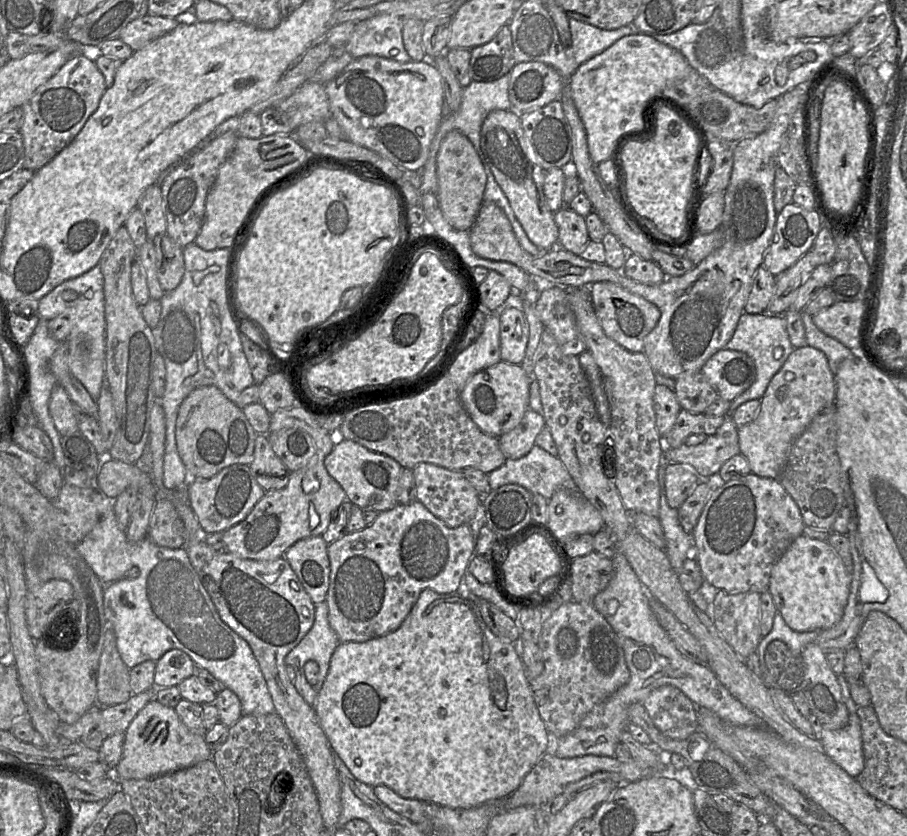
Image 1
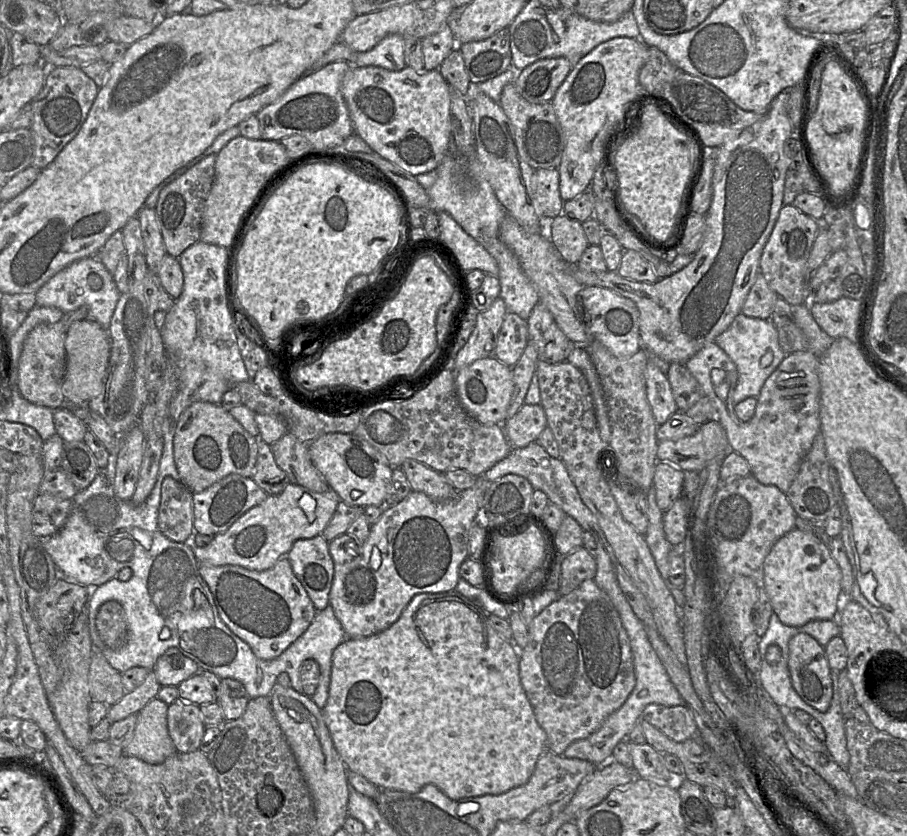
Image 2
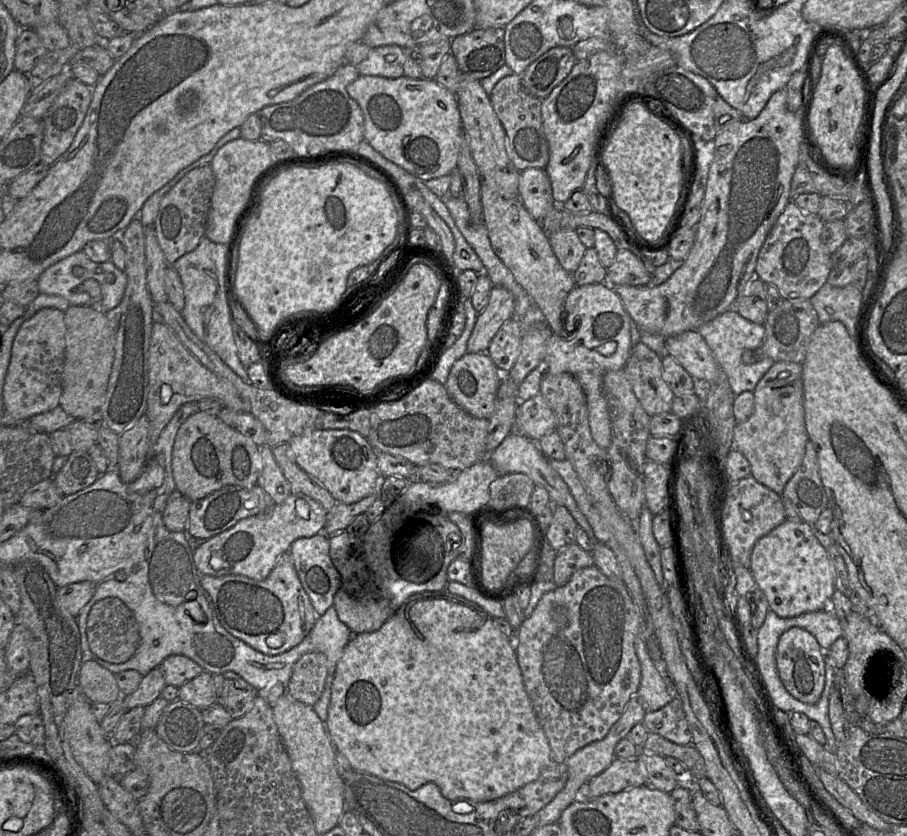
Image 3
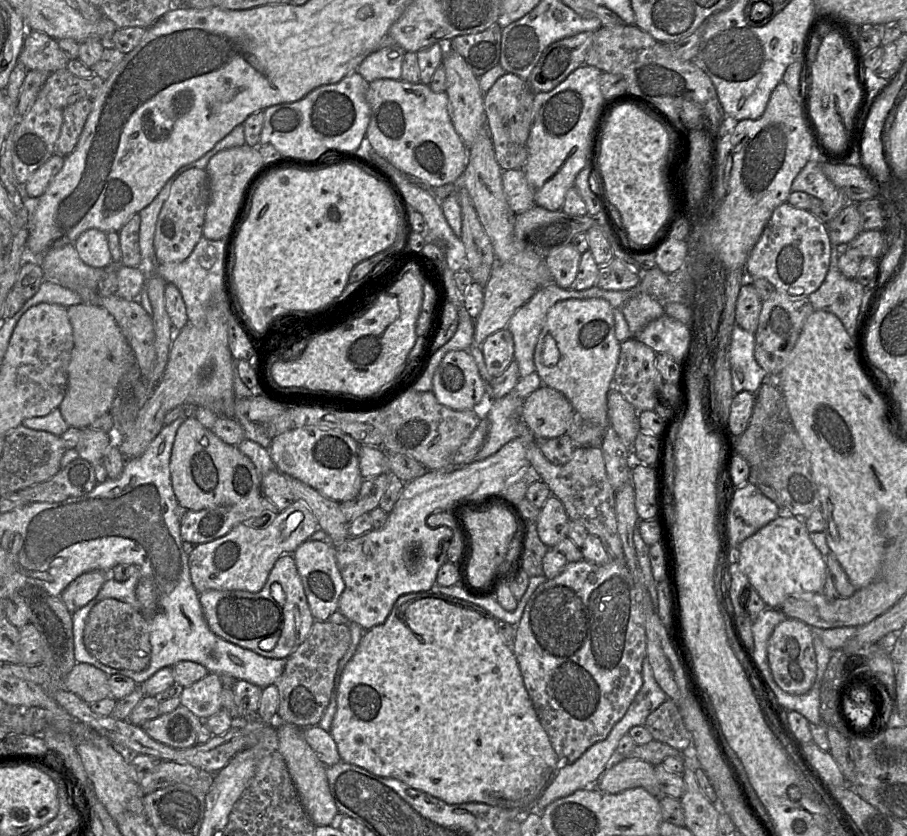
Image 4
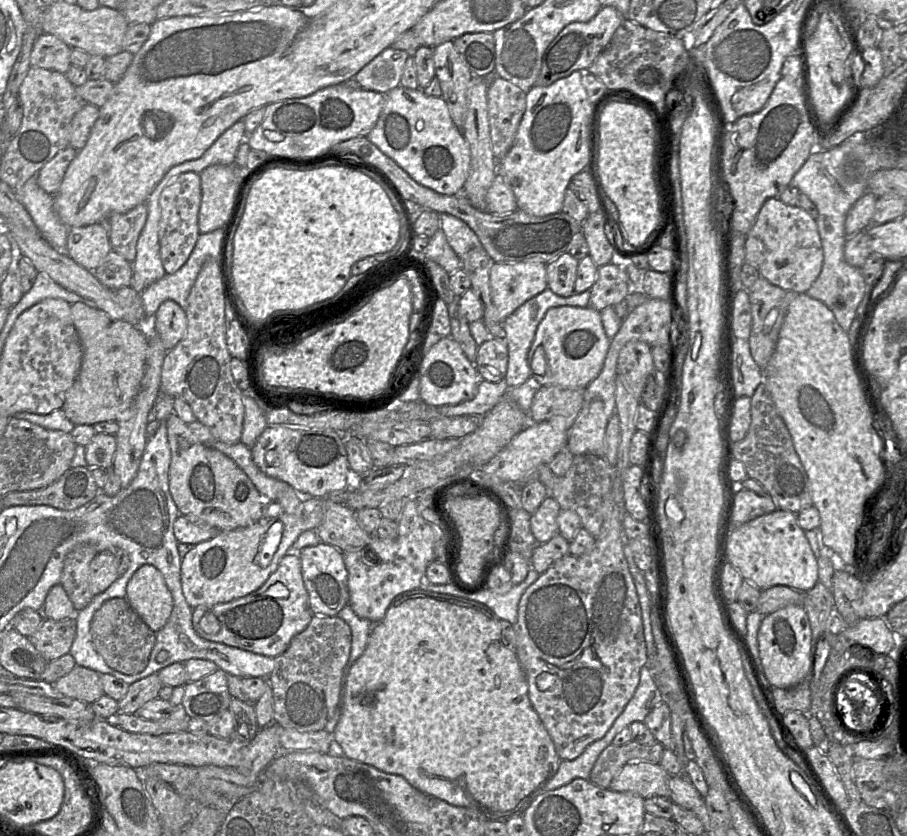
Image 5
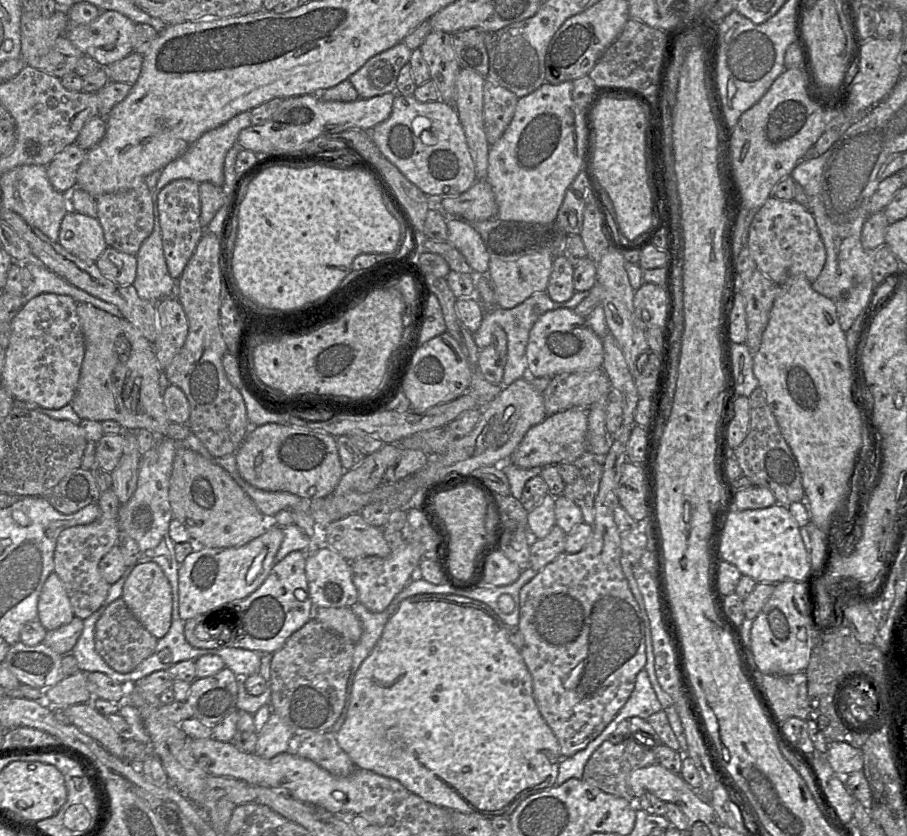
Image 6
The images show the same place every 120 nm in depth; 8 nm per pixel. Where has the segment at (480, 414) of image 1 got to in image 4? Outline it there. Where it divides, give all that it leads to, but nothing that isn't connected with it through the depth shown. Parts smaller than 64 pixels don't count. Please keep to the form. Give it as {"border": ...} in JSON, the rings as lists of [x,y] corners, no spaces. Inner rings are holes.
{"border":[[[450,351],[432,379],[437,401],[455,411],[473,410],[486,393],[474,358],[469,351]]]}

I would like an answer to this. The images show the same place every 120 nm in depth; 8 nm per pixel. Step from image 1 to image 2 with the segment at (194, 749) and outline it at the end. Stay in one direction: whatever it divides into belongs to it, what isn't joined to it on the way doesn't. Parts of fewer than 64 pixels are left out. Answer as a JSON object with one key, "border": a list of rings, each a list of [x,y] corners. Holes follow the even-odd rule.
{"border":[[[155,697],[137,713],[137,723],[133,737],[123,748],[124,755],[134,756],[149,764],[160,764],[177,752],[167,729],[168,704]]]}

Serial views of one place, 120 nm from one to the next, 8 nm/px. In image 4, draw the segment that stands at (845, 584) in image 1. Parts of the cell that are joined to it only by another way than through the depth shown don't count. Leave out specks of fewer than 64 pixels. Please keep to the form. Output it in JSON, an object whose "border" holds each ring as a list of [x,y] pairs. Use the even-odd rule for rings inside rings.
{"border":[[[780,509],[777,518],[763,526],[752,536],[745,539],[739,546],[738,565],[747,576],[749,583],[755,588],[768,608],[779,608],[784,600],[793,593],[822,593],[827,566],[824,557],[813,544],[802,518],[798,518]]]}

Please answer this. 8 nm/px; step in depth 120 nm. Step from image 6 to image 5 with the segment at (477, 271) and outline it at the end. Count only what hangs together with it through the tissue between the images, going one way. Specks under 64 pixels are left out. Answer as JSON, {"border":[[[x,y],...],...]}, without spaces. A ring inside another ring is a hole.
{"border":[[[440,215],[440,228],[446,239],[459,258],[464,257],[470,250],[482,247],[475,232],[462,220],[449,215]]]}

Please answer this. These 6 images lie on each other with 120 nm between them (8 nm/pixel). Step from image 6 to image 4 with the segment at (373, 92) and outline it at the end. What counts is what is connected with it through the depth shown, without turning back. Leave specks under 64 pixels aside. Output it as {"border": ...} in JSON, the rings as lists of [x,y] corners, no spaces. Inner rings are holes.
{"border":[[[398,44],[373,51],[358,66],[357,72],[368,82],[378,79],[400,80],[402,63],[406,50]],[[397,52],[398,57],[389,58],[389,53]]]}

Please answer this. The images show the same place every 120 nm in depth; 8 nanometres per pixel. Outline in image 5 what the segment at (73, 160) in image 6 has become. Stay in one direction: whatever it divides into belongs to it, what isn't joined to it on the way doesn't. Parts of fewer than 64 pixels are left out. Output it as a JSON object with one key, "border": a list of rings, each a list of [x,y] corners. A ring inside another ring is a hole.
{"border":[[[68,146],[60,150],[48,161],[36,175],[36,181],[39,187],[54,196],[59,190],[65,172],[71,161],[76,157],[77,152],[77,150]]]}

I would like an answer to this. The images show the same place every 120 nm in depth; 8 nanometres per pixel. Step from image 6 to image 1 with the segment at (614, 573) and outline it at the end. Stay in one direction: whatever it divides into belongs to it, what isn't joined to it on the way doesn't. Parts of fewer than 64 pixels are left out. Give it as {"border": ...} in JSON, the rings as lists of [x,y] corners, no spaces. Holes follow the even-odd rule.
{"border":[[[570,601],[562,604],[543,621],[537,645],[542,654],[544,670],[538,677],[530,680],[529,685],[547,731],[557,739],[575,729],[588,712],[629,681],[630,673],[617,635],[594,608],[592,601]]]}

